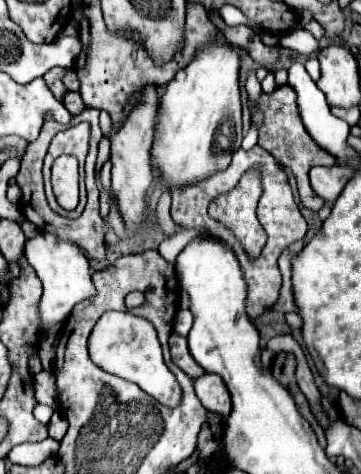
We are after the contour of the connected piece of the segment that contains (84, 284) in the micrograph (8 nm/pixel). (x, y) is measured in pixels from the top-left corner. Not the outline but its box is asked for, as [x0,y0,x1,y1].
[24,234,96,332]

